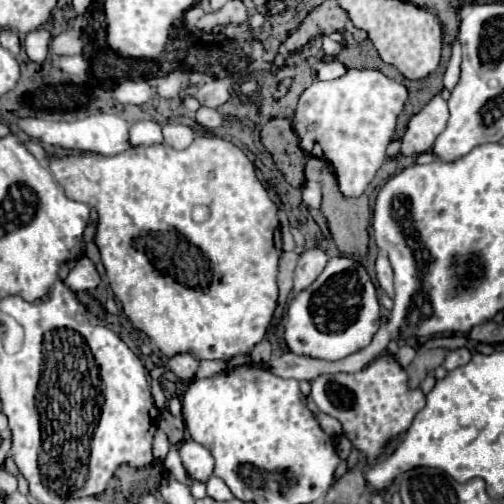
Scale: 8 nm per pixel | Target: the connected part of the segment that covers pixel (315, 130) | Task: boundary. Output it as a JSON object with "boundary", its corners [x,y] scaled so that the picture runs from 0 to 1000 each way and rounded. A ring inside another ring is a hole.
{"boundary":[[[690,137],[687,149],[659,157],[659,161],[623,161],[591,196],[579,252],[591,268],[591,288],[611,312],[631,312],[651,319],[663,331],[663,351],[671,363],[671,375],[687,395],[710,391],[726,379],[734,359],[742,355],[746,339],[762,323],[766,292],[782,268],[786,236],[806,204],[810,181],[802,169],[770,157],[750,137]]]}

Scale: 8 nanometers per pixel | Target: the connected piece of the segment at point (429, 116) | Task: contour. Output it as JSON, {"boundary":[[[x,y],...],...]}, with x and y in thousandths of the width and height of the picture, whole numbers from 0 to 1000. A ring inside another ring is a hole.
{"boundary":[[[877,188],[857,192],[853,204],[841,208],[833,224],[825,224],[798,276],[794,304],[798,308],[833,308],[857,296],[865,272],[881,260],[889,240],[889,212]]]}

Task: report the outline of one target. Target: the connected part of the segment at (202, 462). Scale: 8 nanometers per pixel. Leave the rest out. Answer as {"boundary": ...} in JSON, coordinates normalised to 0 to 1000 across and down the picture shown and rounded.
{"boundary":[[[381,871],[361,875],[357,907],[361,907],[365,931],[369,931],[377,950],[409,958],[421,946],[421,938],[425,938],[425,911],[397,879],[389,879]]]}

